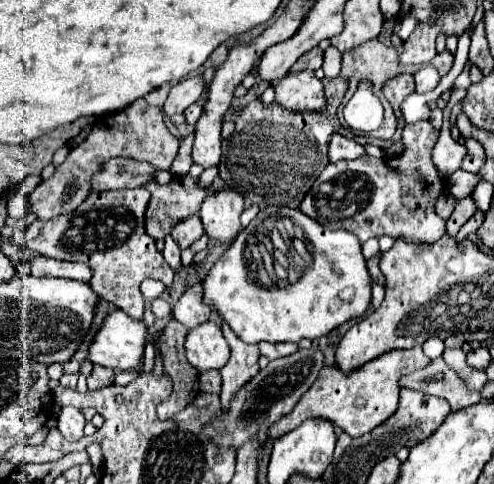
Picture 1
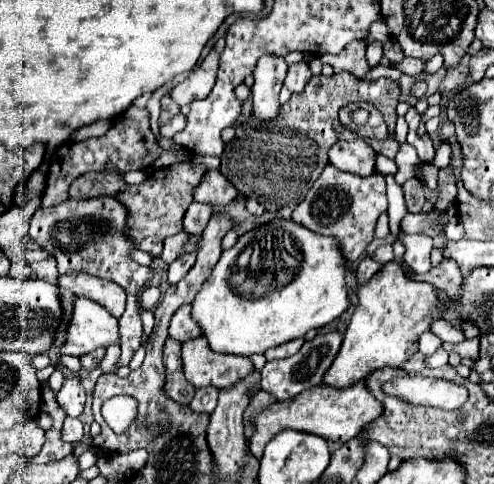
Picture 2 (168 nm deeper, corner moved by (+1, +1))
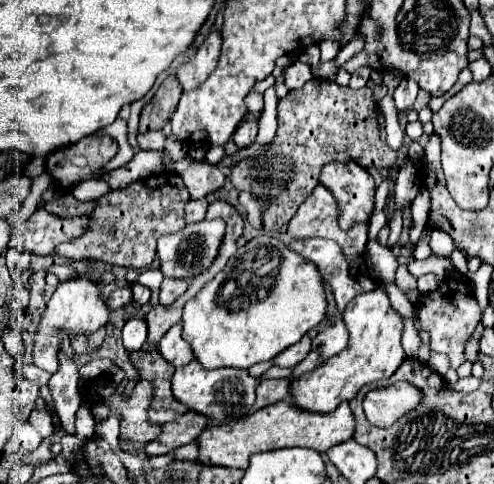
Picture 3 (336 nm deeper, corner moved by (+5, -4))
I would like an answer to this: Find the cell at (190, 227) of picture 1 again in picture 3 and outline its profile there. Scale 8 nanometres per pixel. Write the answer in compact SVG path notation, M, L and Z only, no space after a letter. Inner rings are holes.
M200 198L200 200L190 200L186 204L186 222L192 224L192 222L200 222L204 220L204 214L206 214L206 208L208 208L208 200L206 198Z

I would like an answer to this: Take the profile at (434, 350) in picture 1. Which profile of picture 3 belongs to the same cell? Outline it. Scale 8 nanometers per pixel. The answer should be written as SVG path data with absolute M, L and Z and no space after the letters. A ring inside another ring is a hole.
M406 320L404 322L406 328L404 328L404 334L402 334L402 346L404 346L404 352L412 358L418 356L418 348L420 348L420 336L418 336L418 330L414 328L412 320Z

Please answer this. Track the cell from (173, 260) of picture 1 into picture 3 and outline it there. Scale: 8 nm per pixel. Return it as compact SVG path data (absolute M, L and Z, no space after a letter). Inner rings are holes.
M202 220L196 224L186 224L184 230L176 234L162 236L158 242L158 258L160 270L168 278L194 278L200 270L206 270L216 258L216 250L220 246L220 238L224 236L224 222L220 220Z

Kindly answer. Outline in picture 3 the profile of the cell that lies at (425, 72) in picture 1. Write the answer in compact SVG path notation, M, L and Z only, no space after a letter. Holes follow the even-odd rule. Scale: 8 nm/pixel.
M404 78L404 80L400 82L400 86L394 90L394 104L396 104L396 108L398 108L400 112L402 112L402 110L408 110L408 108L412 106L412 102L416 100L418 90L420 90L420 88L418 88L416 82Z

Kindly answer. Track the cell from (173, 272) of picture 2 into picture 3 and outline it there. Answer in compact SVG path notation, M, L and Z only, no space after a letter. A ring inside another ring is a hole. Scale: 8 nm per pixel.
M164 278L160 284L160 304L170 306L180 294L184 294L184 290L188 288L188 280L180 280L180 278Z

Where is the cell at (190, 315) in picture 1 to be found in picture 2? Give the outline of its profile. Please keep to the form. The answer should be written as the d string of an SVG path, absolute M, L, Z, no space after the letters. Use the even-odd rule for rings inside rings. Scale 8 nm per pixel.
M184 305L184 307L180 307L174 313L168 331L170 331L170 337L176 339L176 341L180 341L180 343L186 343L186 341L196 339L196 337L202 335L202 331L198 329L198 325L190 317L190 305Z

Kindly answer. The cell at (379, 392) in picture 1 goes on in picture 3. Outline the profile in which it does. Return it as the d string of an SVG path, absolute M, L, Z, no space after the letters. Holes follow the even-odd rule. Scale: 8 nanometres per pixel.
M282 400L254 414L248 414L236 422L232 420L226 424L206 428L198 438L198 444L200 444L198 460L208 464L222 464L230 468L246 468L250 462L250 456L256 452L292 448L292 446L306 446L318 452L326 452L328 448L350 440L354 436L354 428L356 428L356 418L348 402L342 402L334 412L318 414L318 412L308 412L294 406L290 400Z

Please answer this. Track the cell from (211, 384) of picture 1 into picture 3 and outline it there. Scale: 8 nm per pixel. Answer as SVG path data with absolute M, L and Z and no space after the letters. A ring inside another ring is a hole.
M186 412L180 418L176 418L174 422L166 422L160 428L160 434L156 440L150 440L146 446L146 452L150 456L154 454L166 454L178 446L184 446L188 442L192 442L206 426L208 418L204 414L198 412Z

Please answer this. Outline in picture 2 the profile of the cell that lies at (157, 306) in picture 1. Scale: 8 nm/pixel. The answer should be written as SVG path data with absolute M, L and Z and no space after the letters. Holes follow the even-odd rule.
M146 287L144 289L144 293L140 295L140 303L142 303L142 307L146 307L146 309L150 309L150 307L156 307L158 305L158 299L160 299L160 289L158 287Z

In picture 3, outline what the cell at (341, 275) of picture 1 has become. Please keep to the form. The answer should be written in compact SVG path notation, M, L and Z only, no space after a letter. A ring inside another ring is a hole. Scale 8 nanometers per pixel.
M280 240L278 248L284 254L284 266L279 266L274 286L264 300L248 302L249 306L242 304L240 290L234 290L230 298L224 298L226 282L234 280L234 264L246 252L246 248L239 247L224 270L220 270L192 300L186 302L182 316L182 338L188 340L194 356L204 368L250 368L252 364L272 360L276 354L280 354L280 350L296 344L310 328L316 328L326 318L328 302L324 280L316 264L302 258ZM220 302L226 306L220 306Z

